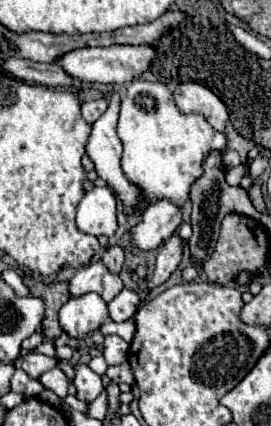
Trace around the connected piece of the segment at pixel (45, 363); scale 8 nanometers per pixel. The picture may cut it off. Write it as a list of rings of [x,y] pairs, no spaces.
[[[29,351],[29,353],[23,357],[21,367],[29,373],[29,377],[35,379],[35,375],[53,369],[53,367],[55,367],[55,359],[53,359],[53,357],[47,357],[47,355],[41,355],[41,353],[35,353],[35,351]]]

